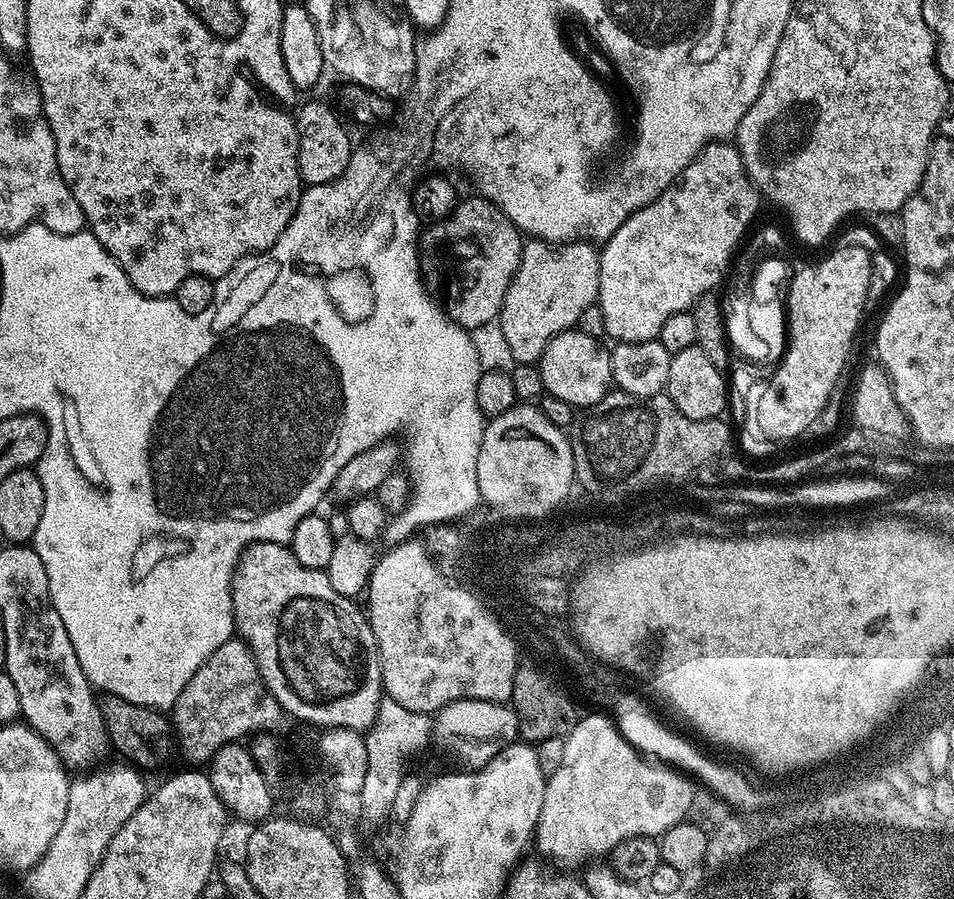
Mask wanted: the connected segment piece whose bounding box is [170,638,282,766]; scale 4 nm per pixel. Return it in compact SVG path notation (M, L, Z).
M239 638L222 642L222 646L218 646L218 650L194 670L190 682L186 682L182 694L178 694L176 704L170 709L178 752L192 766L211 761L222 746L243 741L259 730L275 729L280 716L280 703L268 692L252 651Z

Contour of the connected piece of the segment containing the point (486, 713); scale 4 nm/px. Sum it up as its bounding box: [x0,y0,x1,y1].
[431,700,518,770]

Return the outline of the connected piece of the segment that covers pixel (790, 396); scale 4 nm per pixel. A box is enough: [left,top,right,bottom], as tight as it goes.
[756,250,867,438]

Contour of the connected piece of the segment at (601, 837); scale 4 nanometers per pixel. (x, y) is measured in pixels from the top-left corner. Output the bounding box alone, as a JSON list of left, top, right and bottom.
[534,715,688,865]

